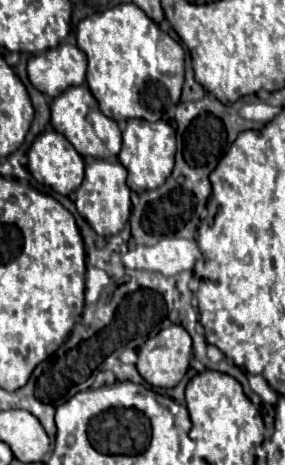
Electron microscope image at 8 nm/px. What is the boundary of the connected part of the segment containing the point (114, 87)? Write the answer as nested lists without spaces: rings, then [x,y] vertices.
[[[122,3],[82,19],[76,39],[78,49],[88,57],[86,85],[106,117],[158,121],[172,105],[178,105],[184,85],[184,49],[138,5]]]

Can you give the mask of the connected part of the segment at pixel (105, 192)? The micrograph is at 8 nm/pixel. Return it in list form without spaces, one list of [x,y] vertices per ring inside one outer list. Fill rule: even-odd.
[[[92,159],[86,165],[86,175],[76,191],[78,213],[94,227],[98,235],[110,237],[124,229],[130,217],[130,187],[126,185],[126,169],[120,163],[110,163],[104,159]]]

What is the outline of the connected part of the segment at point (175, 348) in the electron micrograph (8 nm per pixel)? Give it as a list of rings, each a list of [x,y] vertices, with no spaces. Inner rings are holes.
[[[170,325],[150,337],[136,361],[136,369],[152,387],[174,387],[189,369],[192,339],[180,325]]]

